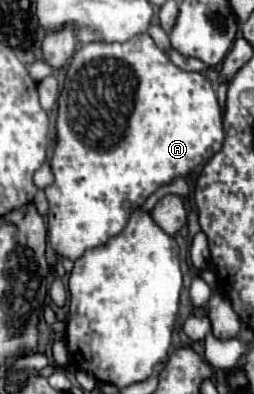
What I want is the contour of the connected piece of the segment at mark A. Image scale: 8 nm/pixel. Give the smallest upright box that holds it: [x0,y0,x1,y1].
[46,34,224,260]

